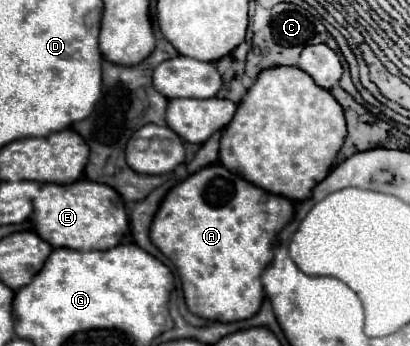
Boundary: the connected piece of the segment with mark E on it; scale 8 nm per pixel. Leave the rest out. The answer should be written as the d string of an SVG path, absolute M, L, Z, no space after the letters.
M75 181L67 187L59 187L55 183L39 183L39 191L31 199L31 215L25 220L30 220L35 228L35 233L51 243L51 247L67 247L67 249L77 249L77 251L91 251L91 249L111 249L121 243L123 235L129 231L129 221L127 221L127 211L121 195L103 183L95 181Z

